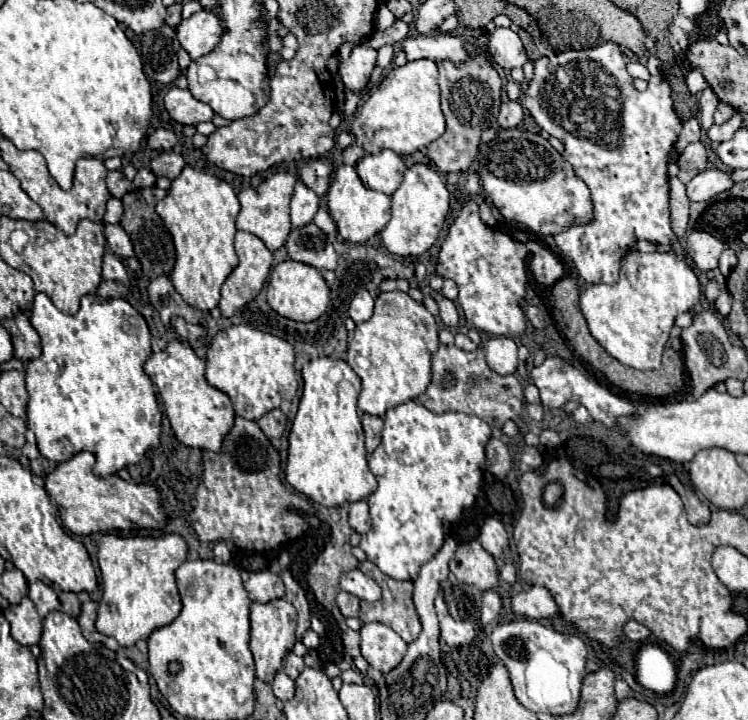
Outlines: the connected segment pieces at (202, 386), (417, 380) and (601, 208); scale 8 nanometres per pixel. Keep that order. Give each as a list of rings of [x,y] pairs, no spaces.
[[[171,340],[165,350],[153,354],[147,360],[145,372],[159,390],[159,396],[163,400],[175,436],[185,446],[191,448],[201,448],[201,450],[207,448],[211,452],[221,450],[221,442],[225,434],[231,430],[235,414],[229,396],[207,384],[205,360],[199,358],[189,344],[181,340]]]
[[[381,292],[375,300],[375,314],[371,316],[371,320],[357,324],[355,334],[349,340],[349,350],[347,350],[347,364],[359,374],[363,382],[359,402],[357,402],[359,412],[383,418],[387,410],[403,402],[415,400],[419,394],[423,394],[427,386],[431,384],[431,354],[437,348],[439,348],[437,322],[427,312],[427,308],[423,304],[417,304],[405,292]]]
[[[613,42],[589,50],[567,50],[553,60],[535,60],[535,76],[525,92],[525,106],[539,124],[541,130],[559,138],[565,144],[563,158],[577,170],[577,176],[589,186],[593,198],[595,218],[589,224],[575,224],[569,230],[555,236],[561,254],[569,256],[587,284],[613,284],[619,278],[619,264],[625,252],[639,238],[671,244],[671,220],[669,220],[669,178],[667,162],[669,150],[683,128],[671,98],[671,86],[663,76],[651,76],[645,92],[635,90],[631,76],[627,74],[621,50]]]

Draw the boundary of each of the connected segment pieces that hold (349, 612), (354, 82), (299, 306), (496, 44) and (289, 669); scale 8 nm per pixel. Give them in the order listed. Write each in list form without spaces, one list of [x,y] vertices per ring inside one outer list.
[[[339,592],[337,594],[337,606],[345,618],[349,618],[349,616],[359,618],[359,598],[357,596],[351,596],[347,592]]]
[[[367,46],[353,48],[351,56],[339,64],[339,74],[349,90],[359,92],[369,82],[369,76],[377,62],[377,50]]]
[[[285,260],[279,266],[275,266],[275,270],[271,272],[269,278],[269,286],[267,286],[267,302],[269,306],[295,322],[313,322],[317,320],[329,306],[329,286],[325,282],[325,278],[321,276],[321,272],[309,264],[303,262],[295,262],[295,260]]]
[[[497,28],[493,34],[489,34],[489,52],[493,62],[505,70],[523,68],[523,64],[529,60],[519,36],[511,28]]]
[[[289,652],[289,654],[285,656],[285,660],[283,660],[283,672],[285,672],[289,678],[295,680],[295,678],[301,674],[303,668],[305,668],[303,658],[299,658],[295,652]]]

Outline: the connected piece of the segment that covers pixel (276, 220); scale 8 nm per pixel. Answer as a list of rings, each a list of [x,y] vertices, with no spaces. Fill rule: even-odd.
[[[277,172],[273,176],[269,176],[267,180],[263,180],[259,184],[259,188],[249,187],[241,191],[237,196],[241,206],[241,212],[236,218],[237,230],[245,230],[255,234],[257,238],[261,238],[265,242],[265,246],[269,250],[277,250],[285,244],[289,232],[291,232],[291,220],[289,220],[289,200],[293,194],[293,186],[295,186],[297,178],[287,174],[287,172]]]

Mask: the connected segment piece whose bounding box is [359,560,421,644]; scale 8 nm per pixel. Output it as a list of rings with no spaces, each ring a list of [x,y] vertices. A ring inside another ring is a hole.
[[[363,560],[359,562],[359,570],[363,574],[367,574],[369,578],[373,578],[381,588],[383,588],[383,596],[377,600],[377,602],[361,602],[361,622],[367,624],[367,622],[381,622],[381,624],[387,624],[391,626],[407,644],[415,642],[419,632],[421,632],[421,622],[419,622],[419,616],[415,612],[415,606],[413,606],[413,582],[397,582],[389,576],[385,576],[383,572],[379,572],[377,566],[373,566],[369,560]]]

